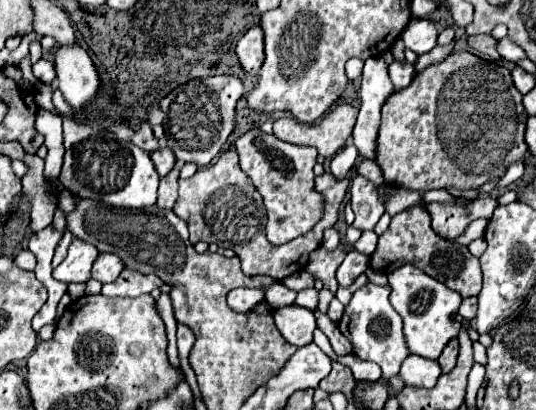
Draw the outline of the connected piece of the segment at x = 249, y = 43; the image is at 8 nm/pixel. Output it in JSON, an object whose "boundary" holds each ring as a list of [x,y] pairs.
{"boundary":[[[258,25],[250,27],[242,35],[242,39],[236,45],[236,55],[246,73],[258,75],[260,65],[264,61],[264,41],[262,41],[262,29]]]}

